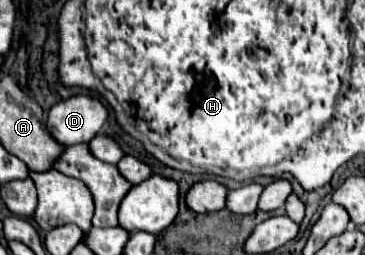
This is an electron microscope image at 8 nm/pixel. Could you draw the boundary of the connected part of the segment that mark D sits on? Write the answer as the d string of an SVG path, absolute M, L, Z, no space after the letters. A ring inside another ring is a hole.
M76 95L56 103L48 111L46 129L60 145L88 143L106 123L106 107L88 95Z

